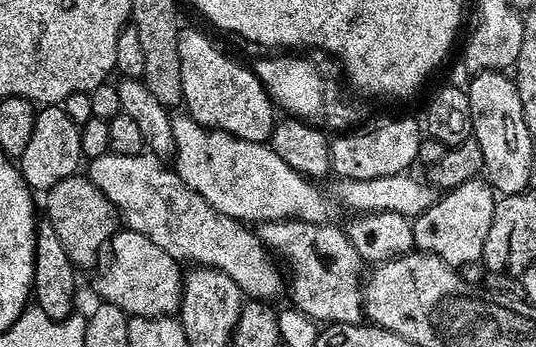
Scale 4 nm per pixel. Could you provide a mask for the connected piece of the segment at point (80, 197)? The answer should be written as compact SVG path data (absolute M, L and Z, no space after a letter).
M73 175L62 179L46 192L42 209L46 219L58 234L62 247L66 247L66 255L70 255L72 264L77 267L90 267L94 229L118 229L118 214L114 206L94 187L94 183L84 175Z

